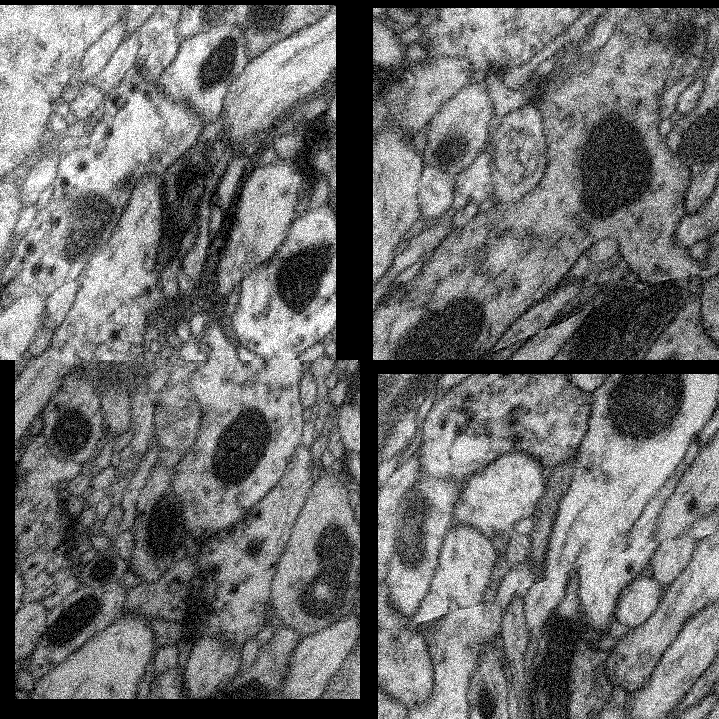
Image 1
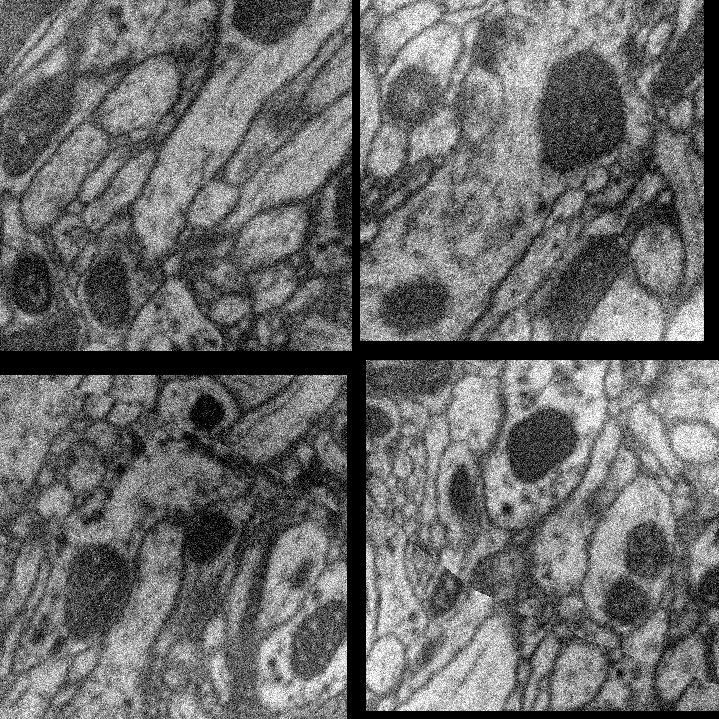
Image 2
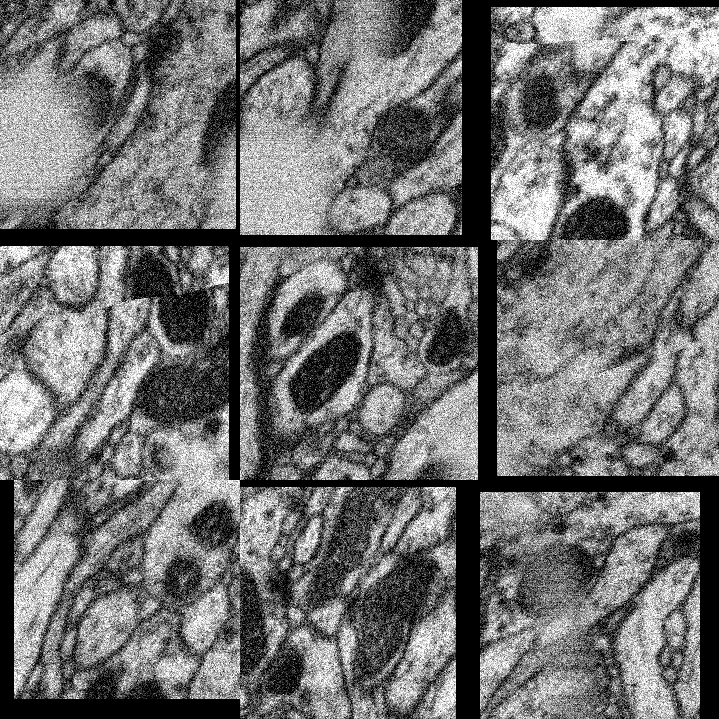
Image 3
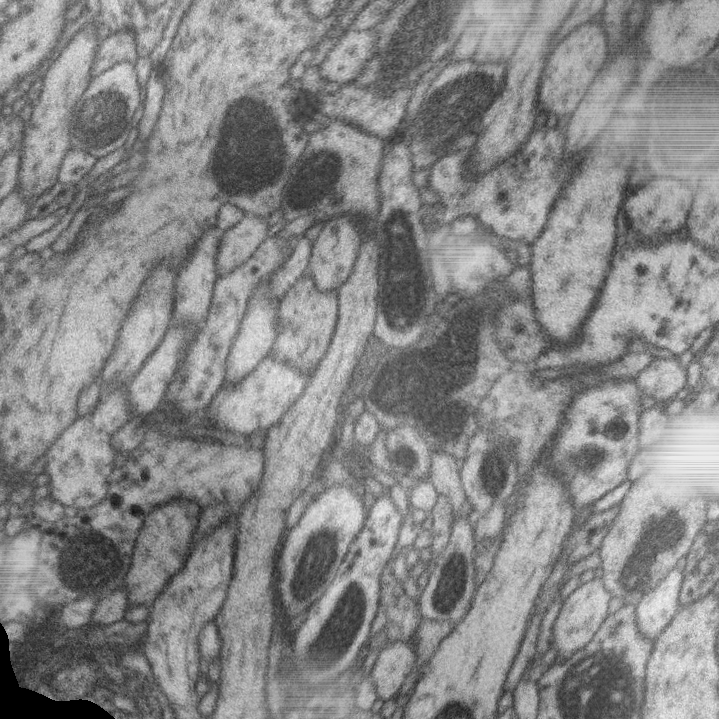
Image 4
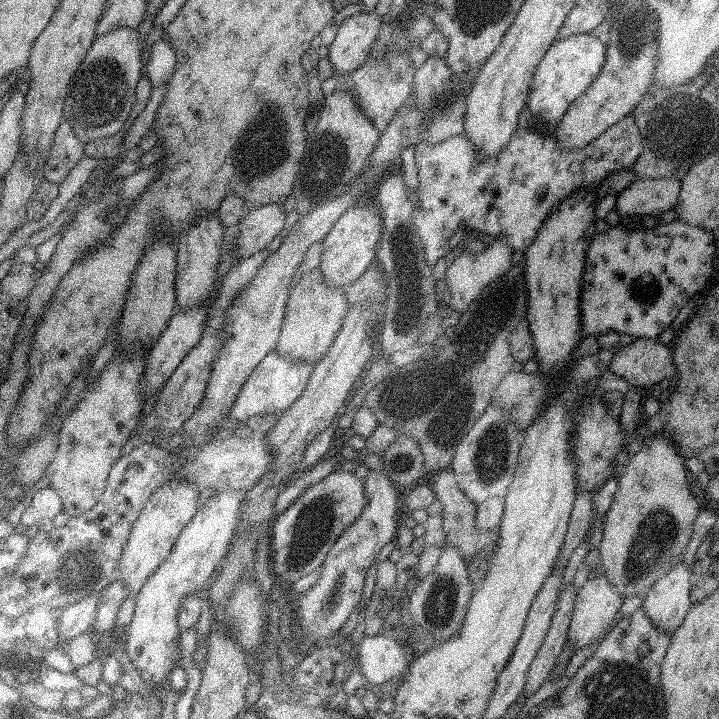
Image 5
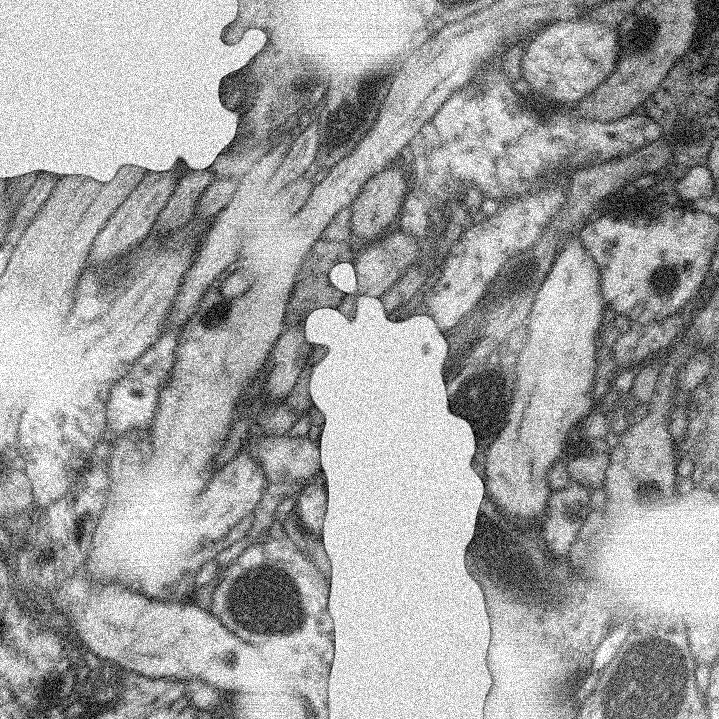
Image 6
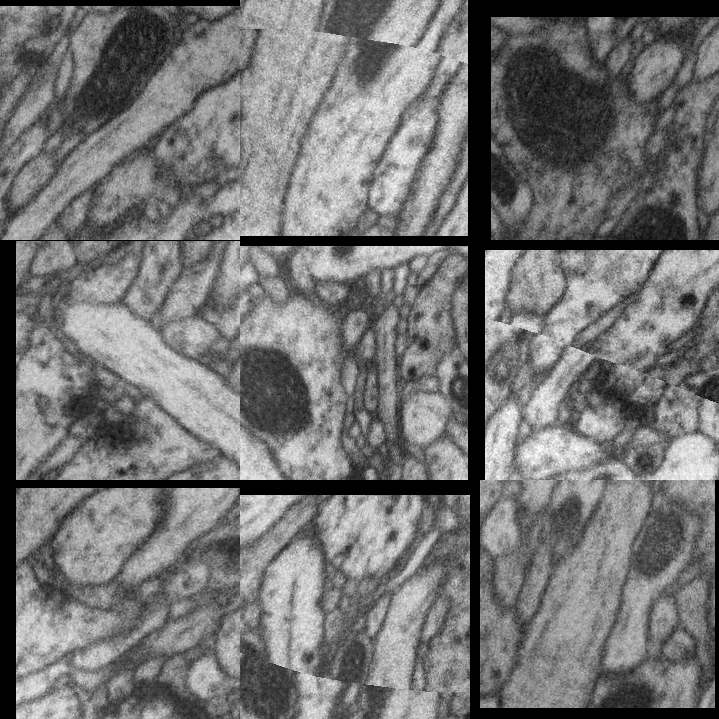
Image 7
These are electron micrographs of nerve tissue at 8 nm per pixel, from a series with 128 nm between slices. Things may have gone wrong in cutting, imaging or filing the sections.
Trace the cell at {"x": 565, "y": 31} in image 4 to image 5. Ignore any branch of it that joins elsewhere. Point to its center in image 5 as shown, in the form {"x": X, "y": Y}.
{"x": 591, "y": 10}

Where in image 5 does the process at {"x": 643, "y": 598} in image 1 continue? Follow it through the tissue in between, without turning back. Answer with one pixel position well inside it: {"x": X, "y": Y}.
{"x": 648, "y": 197}

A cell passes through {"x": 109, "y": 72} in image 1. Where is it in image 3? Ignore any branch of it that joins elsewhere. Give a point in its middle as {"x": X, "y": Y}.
{"x": 671, "y": 410}

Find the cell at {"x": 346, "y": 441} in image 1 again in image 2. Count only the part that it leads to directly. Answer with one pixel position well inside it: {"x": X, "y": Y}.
{"x": 692, "y": 442}

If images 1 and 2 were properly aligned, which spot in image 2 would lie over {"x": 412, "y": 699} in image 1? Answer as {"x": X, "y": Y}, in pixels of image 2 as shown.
{"x": 671, "y": 314}

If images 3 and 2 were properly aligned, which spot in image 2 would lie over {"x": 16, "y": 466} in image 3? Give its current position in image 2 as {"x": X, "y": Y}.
{"x": 222, "y": 435}

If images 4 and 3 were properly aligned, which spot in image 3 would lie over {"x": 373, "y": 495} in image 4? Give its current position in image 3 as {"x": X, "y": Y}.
{"x": 371, "y": 256}

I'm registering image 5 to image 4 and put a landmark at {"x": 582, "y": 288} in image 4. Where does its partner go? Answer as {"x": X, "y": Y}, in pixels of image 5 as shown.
{"x": 570, "y": 283}

